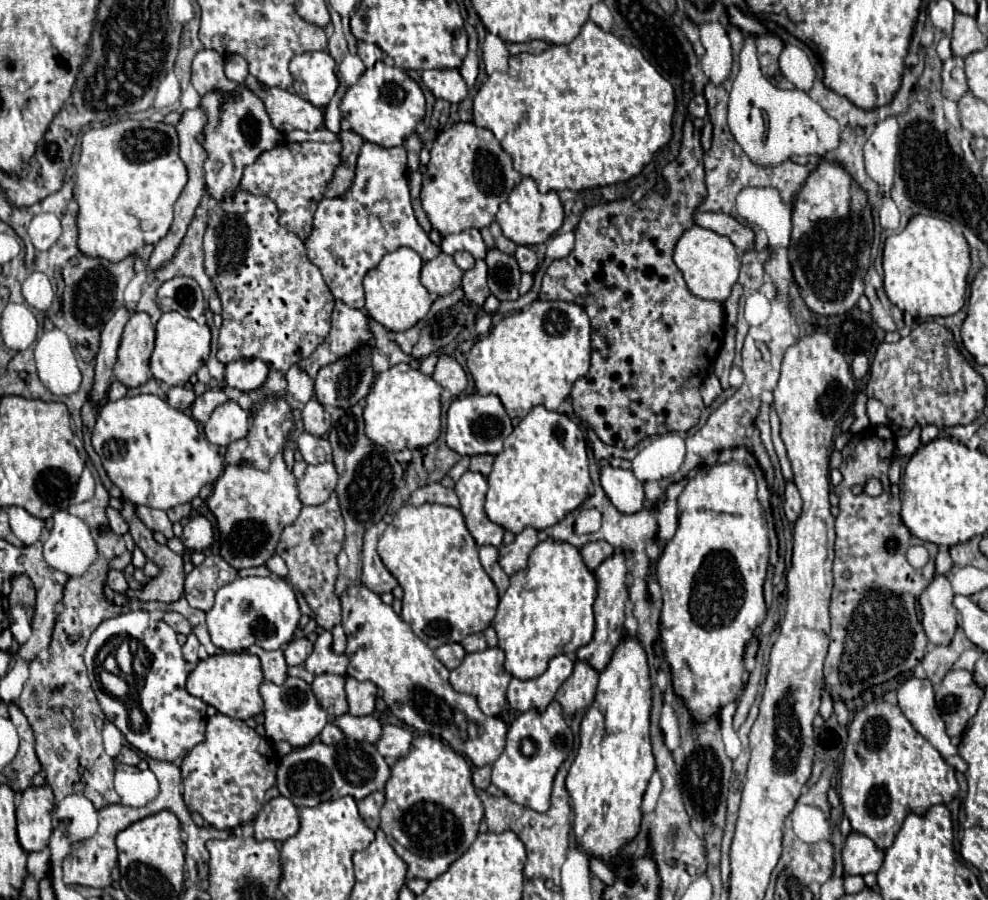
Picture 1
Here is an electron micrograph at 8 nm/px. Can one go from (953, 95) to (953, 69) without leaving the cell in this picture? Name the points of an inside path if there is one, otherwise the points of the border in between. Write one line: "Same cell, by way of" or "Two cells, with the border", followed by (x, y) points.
Same cell, by way of (962, 83)

